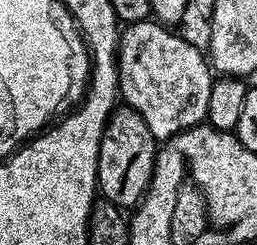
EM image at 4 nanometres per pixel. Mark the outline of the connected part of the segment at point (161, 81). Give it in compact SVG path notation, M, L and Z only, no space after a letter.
M147 20L125 24L119 34L118 93L123 104L146 119L146 127L157 139L167 139L207 118L214 73L201 50L200 54L188 41L164 41L163 35L156 33L157 26L148 24Z

